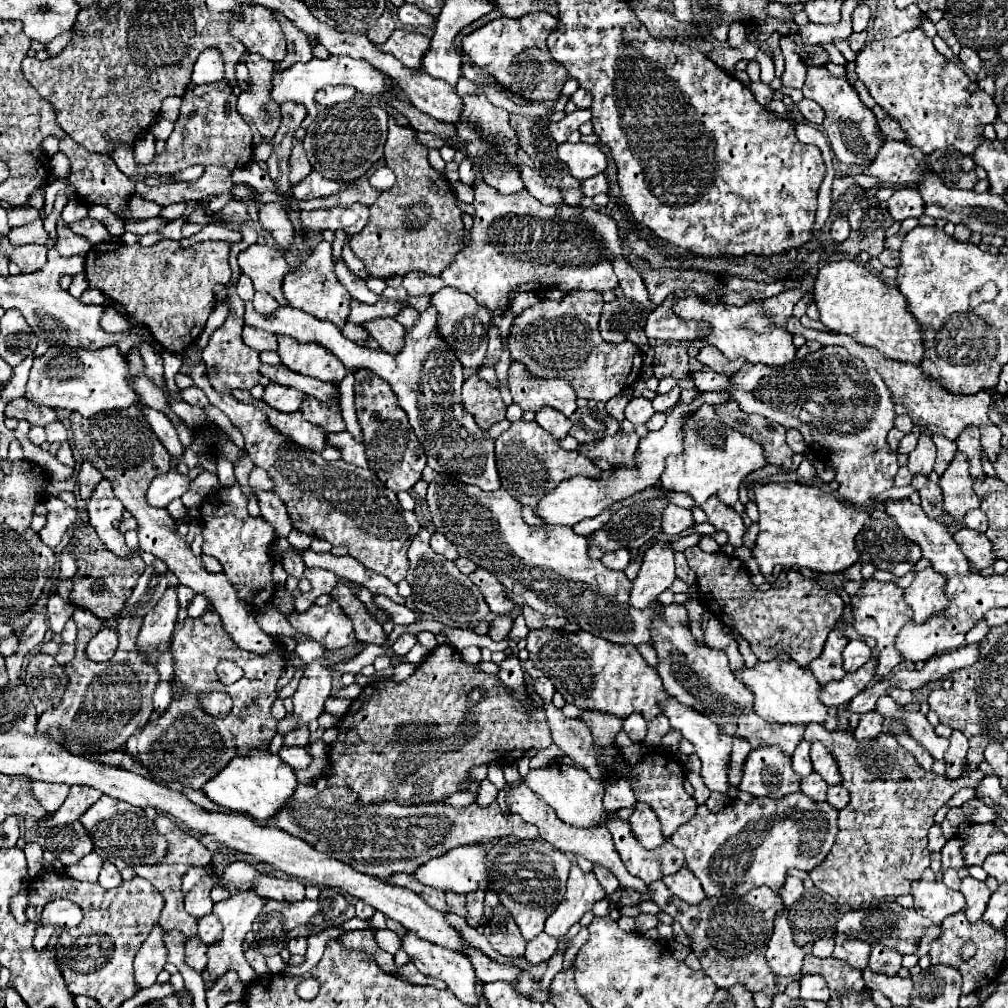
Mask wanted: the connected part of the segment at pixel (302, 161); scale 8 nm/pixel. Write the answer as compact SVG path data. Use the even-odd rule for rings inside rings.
M299 127L293 137L293 151L291 151L291 159L289 159L289 183L291 185L301 183L311 173L311 163L305 157L305 151L301 145L303 137L305 137L305 129Z

